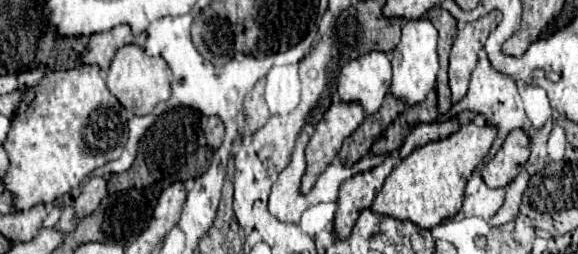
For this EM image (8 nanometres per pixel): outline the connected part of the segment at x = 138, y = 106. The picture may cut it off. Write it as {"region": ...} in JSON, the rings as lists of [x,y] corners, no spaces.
{"region":[[[126,45],[116,51],[106,83],[110,93],[134,115],[148,115],[158,103],[170,97],[170,71],[166,61],[162,57],[148,57],[138,45]]]}

